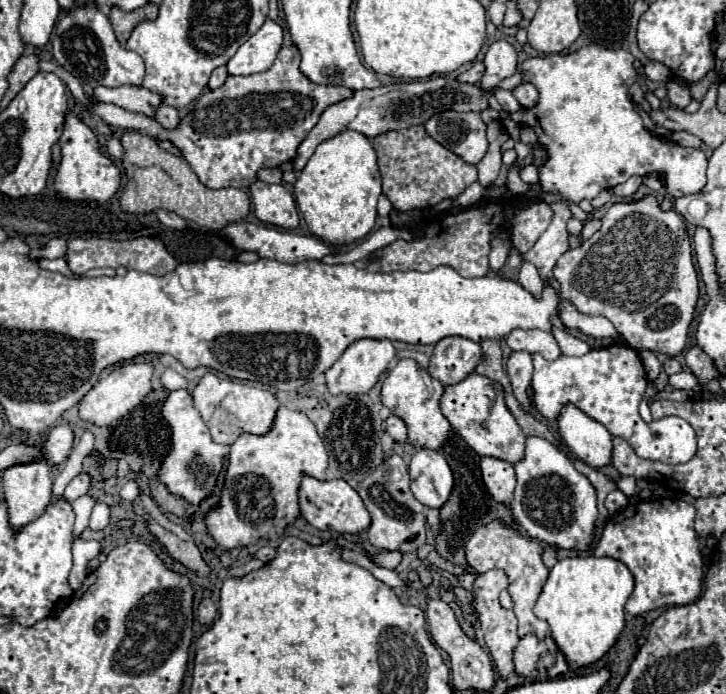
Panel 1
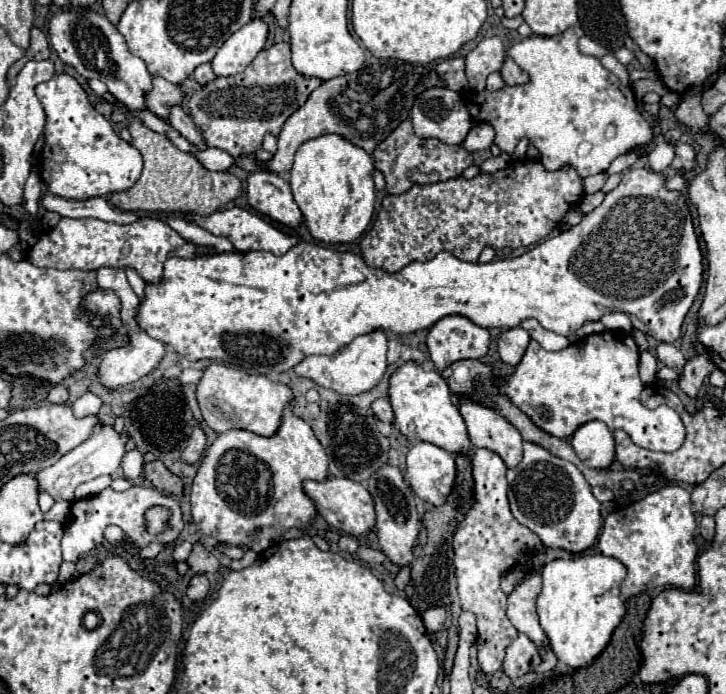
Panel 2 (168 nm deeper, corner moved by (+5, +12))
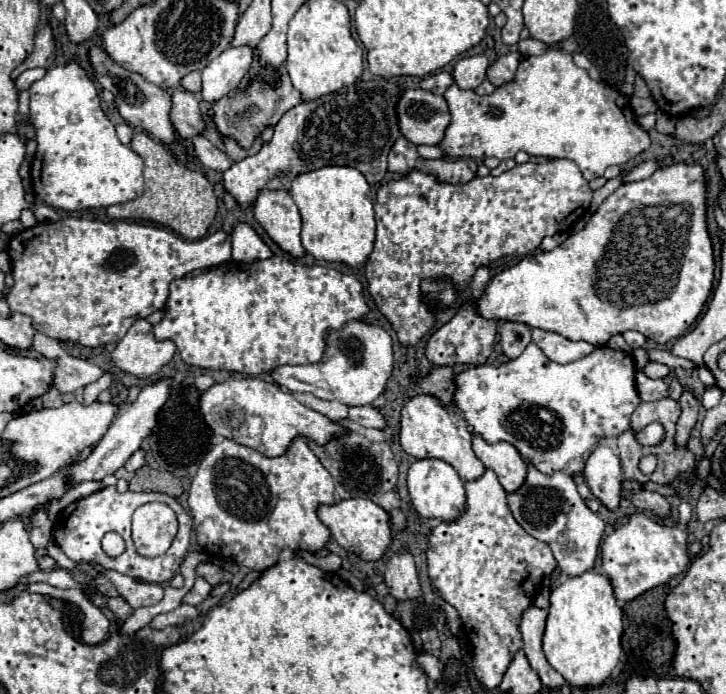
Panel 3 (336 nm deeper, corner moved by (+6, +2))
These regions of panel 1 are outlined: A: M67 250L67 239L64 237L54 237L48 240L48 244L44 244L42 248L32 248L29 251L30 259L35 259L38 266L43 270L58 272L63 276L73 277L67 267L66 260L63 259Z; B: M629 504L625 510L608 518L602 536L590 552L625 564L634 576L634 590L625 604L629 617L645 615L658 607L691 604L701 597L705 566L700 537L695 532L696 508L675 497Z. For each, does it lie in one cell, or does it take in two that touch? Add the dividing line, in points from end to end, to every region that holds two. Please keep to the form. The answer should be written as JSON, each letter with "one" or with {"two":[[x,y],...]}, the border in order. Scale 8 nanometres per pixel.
{"A":{"two":[[35,259],[39,256],[62,259]]},"B":"one"}

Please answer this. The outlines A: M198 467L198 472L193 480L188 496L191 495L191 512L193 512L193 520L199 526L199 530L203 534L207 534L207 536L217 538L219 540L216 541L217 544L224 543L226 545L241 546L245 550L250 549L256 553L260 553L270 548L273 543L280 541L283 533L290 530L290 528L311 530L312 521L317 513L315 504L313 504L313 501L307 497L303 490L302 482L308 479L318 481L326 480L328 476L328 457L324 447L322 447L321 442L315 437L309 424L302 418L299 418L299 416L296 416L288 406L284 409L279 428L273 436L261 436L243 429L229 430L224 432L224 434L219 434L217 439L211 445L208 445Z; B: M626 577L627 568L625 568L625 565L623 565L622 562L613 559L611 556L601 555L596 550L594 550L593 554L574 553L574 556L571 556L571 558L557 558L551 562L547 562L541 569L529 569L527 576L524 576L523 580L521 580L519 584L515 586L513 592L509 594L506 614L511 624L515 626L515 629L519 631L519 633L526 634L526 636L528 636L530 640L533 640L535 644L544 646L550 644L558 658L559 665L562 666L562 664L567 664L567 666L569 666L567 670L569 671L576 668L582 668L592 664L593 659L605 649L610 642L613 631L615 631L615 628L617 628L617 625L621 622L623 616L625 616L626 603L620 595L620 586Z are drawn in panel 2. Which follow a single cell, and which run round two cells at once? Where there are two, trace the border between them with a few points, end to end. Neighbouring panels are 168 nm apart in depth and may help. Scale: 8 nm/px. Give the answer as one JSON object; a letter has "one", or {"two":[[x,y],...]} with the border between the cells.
{"A":"one","B":{"two":[[541,569],[541,586],[536,596],[535,610],[549,643]]}}

